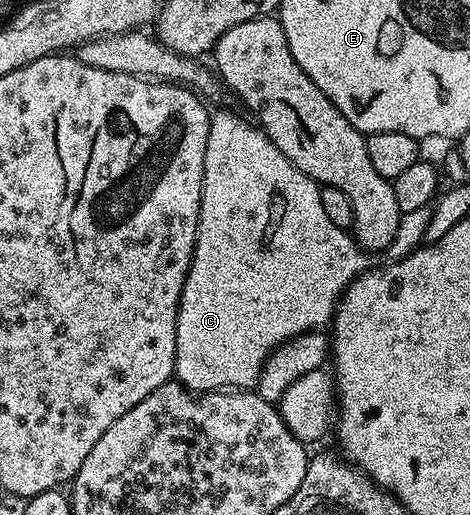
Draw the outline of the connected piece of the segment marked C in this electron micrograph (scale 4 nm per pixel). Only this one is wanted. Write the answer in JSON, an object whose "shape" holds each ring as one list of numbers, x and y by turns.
{"shape":[[230,111,211,114,208,129,208,145,204,153,204,181,200,189,200,217,198,218,198,232,194,256,190,259,188,277,184,281,182,296,178,302,178,320,176,321,176,361,174,373,177,382,188,391,205,393,221,391,223,389,250,389,255,386,266,363,266,358,282,343,295,339,297,335,304,335,308,331,316,331,333,320,334,308,338,300,346,291,347,285,357,279,367,270,367,252,354,242,354,236,349,230,337,228,335,222,324,213,321,200,322,187,312,177,308,177,276,145,261,127,255,125,249,118,241,119]]}

